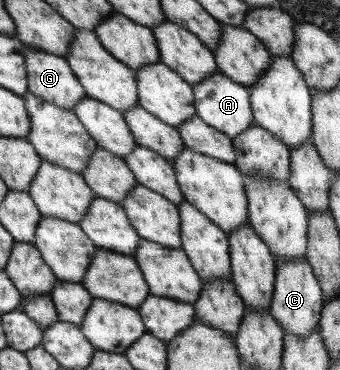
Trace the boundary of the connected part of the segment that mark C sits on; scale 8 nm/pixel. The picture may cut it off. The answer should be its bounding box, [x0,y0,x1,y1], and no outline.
[268,259,324,335]

